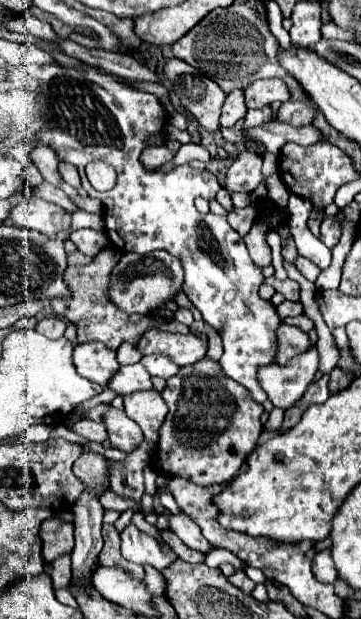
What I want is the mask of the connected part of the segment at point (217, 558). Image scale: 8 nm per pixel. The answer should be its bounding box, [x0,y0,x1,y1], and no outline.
[205,549,243,569]

